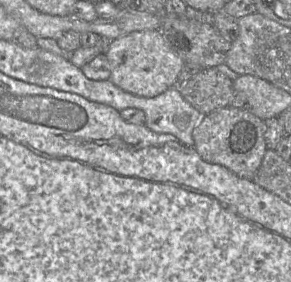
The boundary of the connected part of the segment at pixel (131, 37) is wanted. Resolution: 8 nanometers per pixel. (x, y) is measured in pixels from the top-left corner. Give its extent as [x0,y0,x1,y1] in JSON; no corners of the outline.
[105,29,184,98]

